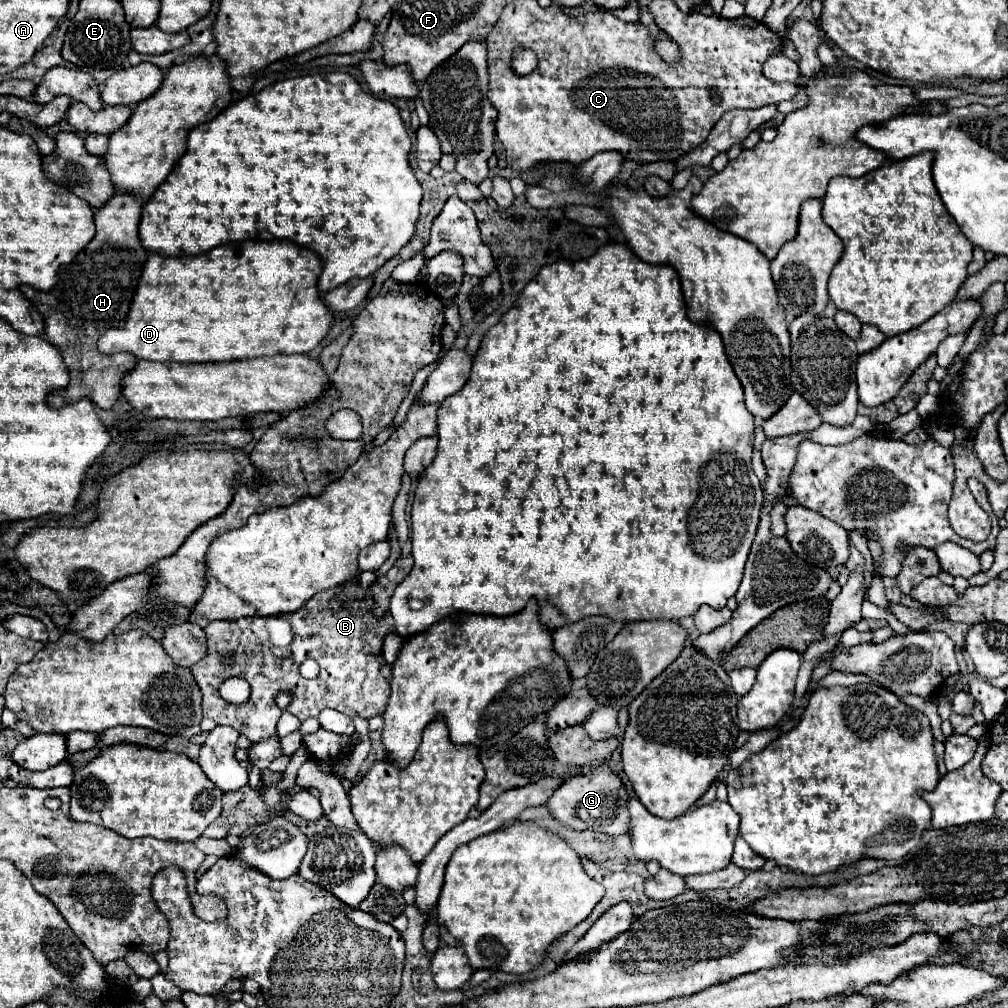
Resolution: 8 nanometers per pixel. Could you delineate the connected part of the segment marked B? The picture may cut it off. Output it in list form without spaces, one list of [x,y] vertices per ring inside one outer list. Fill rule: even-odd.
[[[400,556],[398,562],[374,584],[368,588],[360,586],[360,576],[352,576],[344,584],[324,590],[316,596],[312,596],[300,610],[290,612],[290,614],[280,614],[280,616],[268,616],[268,618],[244,618],[236,622],[212,622],[204,628],[206,638],[208,638],[208,654],[204,660],[194,664],[190,670],[204,694],[202,700],[202,710],[204,716],[212,718],[216,724],[232,726],[238,730],[242,736],[252,740],[254,744],[262,738],[276,736],[276,722],[282,716],[282,710],[276,704],[276,696],[280,692],[290,692],[292,702],[288,706],[288,712],[294,714],[300,720],[306,718],[316,718],[324,708],[332,708],[338,712],[344,712],[348,716],[362,716],[362,718],[372,718],[384,714],[384,708],[388,704],[390,696],[390,682],[380,674],[380,666],[384,664],[382,656],[382,644],[388,634],[396,632],[392,614],[390,614],[390,598],[396,590],[396,586],[408,576],[412,570],[412,556]],[[232,654],[234,656],[234,666],[224,666],[222,660]],[[306,658],[314,658],[320,666],[320,674],[314,680],[306,680],[300,676],[300,664]],[[228,678],[244,678],[252,692],[250,698],[242,704],[230,704],[220,696],[220,684]]]

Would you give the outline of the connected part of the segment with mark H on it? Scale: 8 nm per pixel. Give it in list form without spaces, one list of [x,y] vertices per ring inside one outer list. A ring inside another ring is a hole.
[[[116,192],[112,200],[96,212],[96,236],[66,266],[58,286],[52,292],[38,292],[30,286],[20,290],[44,316],[44,334],[60,350],[68,372],[70,386],[48,396],[48,406],[62,408],[80,398],[90,398],[96,406],[108,410],[122,392],[122,378],[136,366],[134,356],[106,356],[98,352],[96,340],[108,328],[122,326],[128,318],[138,280],[142,276],[148,250],[138,238],[138,220],[144,200],[128,192]]]

